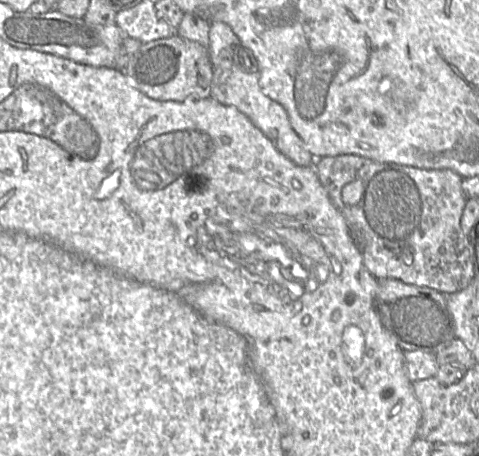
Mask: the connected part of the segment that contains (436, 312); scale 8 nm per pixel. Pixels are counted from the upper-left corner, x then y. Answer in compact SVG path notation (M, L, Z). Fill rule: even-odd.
M394 278L378 279L374 307L380 321L403 351L424 351L436 355L456 337L454 321L445 296L432 288L406 284Z

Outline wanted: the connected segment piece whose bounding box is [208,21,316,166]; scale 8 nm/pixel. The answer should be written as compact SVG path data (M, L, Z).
M221 21L210 22L208 51L212 64L211 97L224 105L235 106L288 159L300 166L312 166L315 158L293 130L287 111L270 99L259 86L259 67L252 52L245 48L231 27Z

